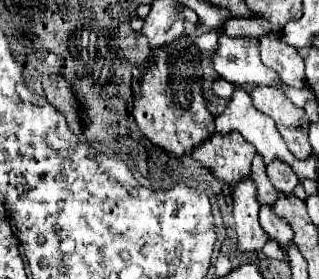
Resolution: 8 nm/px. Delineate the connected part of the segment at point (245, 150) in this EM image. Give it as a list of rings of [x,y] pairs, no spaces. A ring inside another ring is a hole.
[[[236,131],[232,135],[212,135],[208,141],[200,143],[192,157],[206,165],[210,171],[214,171],[220,179],[226,183],[238,183],[246,175],[250,175],[252,157],[256,151],[252,151],[252,145]]]

